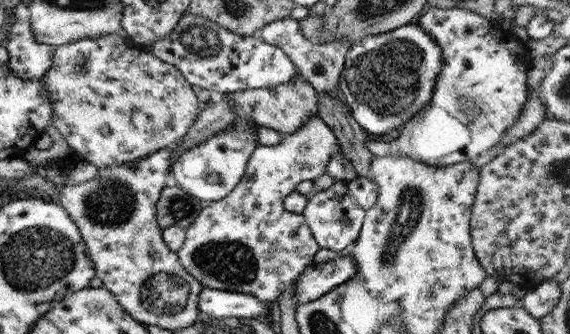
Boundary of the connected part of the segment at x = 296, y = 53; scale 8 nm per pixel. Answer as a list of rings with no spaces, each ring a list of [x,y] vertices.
[[[289,16],[265,24],[254,35],[282,50],[292,61],[297,72],[312,85],[316,94],[321,95],[325,92],[331,92],[337,97],[340,95],[337,90],[337,82],[345,61],[346,51],[349,46],[352,46],[353,40],[334,39],[327,43],[312,44],[300,32],[298,21],[290,19]]]

